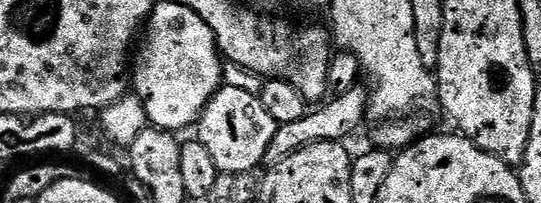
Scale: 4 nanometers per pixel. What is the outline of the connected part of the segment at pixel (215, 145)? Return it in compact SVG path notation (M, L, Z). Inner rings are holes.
M221 85L209 100L194 126L195 137L202 144L206 144L220 173L237 176L261 168L276 130L274 116L270 116L270 112L262 108L262 100L257 95L226 85Z

